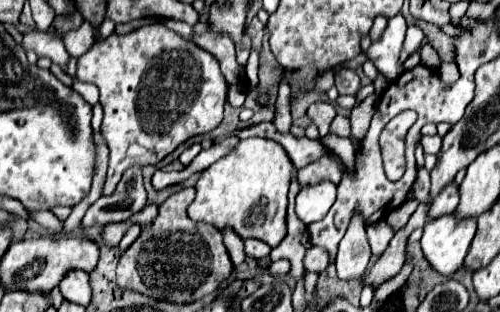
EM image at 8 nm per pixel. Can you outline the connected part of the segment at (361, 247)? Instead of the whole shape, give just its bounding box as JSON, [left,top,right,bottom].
[335,215,371,279]

